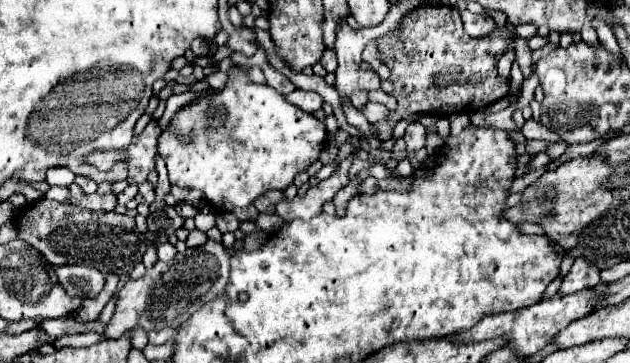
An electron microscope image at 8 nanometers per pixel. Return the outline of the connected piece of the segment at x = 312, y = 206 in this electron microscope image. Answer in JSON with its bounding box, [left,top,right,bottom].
[276,157,352,223]

